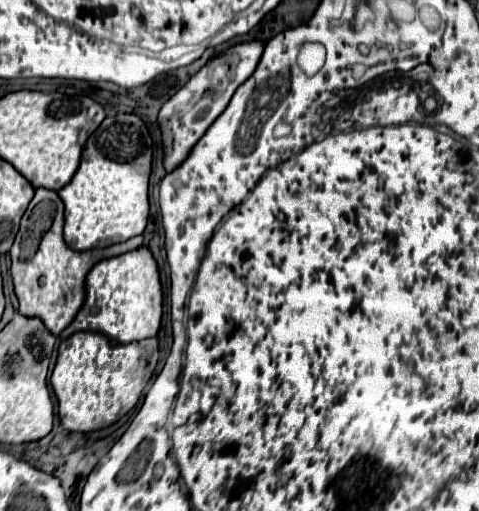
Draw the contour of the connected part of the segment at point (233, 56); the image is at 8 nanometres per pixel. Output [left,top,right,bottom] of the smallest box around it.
[158,40,264,174]

